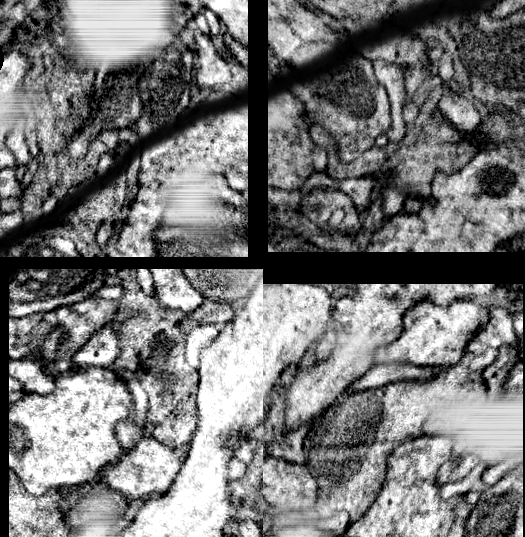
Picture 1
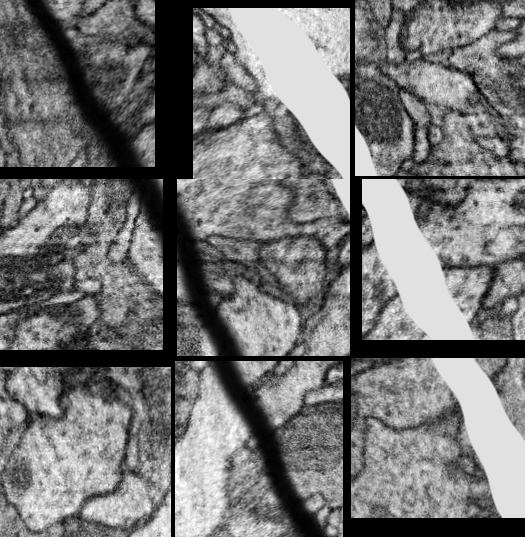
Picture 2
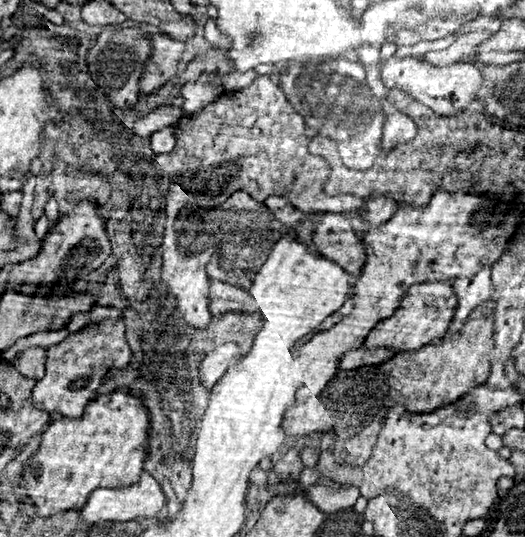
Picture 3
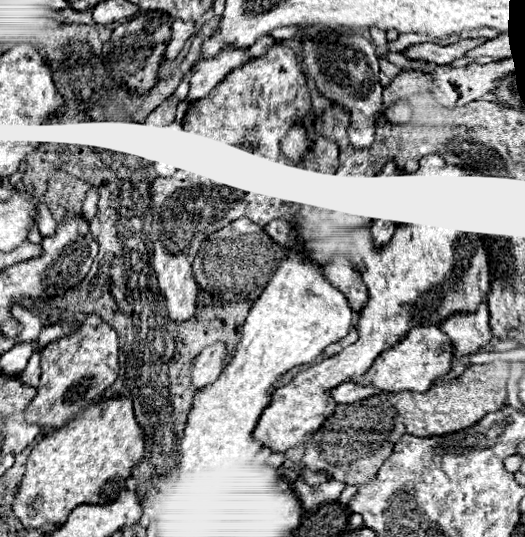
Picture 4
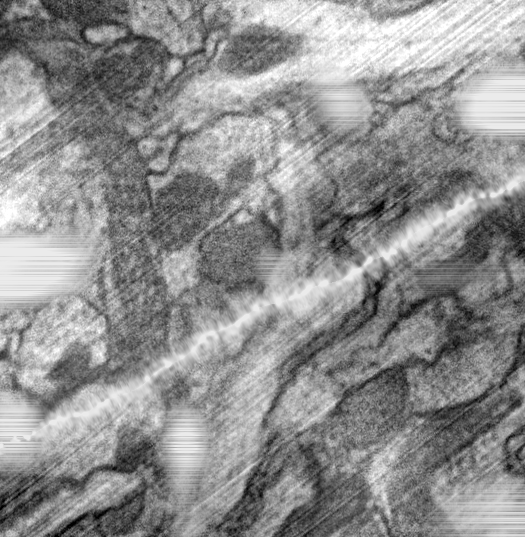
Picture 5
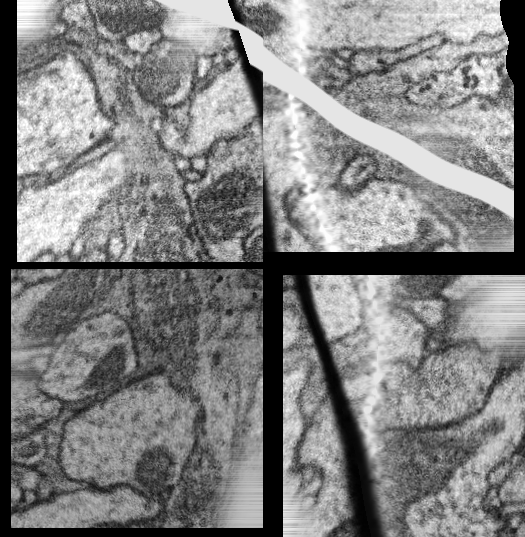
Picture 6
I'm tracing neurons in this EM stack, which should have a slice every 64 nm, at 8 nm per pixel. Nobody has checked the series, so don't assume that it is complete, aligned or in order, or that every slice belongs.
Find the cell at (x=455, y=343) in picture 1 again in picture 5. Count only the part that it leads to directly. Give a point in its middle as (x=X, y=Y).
(x=421, y=335)

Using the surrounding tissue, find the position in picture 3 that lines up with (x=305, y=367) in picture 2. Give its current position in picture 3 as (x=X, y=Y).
(x=353, y=325)

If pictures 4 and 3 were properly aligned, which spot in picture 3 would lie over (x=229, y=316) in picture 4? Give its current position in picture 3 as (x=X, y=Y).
(x=253, y=310)

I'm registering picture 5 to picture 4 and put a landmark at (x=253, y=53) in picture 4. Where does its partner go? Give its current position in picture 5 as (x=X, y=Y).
(x=244, y=104)

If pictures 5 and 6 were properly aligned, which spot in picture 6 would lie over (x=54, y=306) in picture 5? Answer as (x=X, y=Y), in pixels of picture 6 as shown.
(x=83, y=329)

